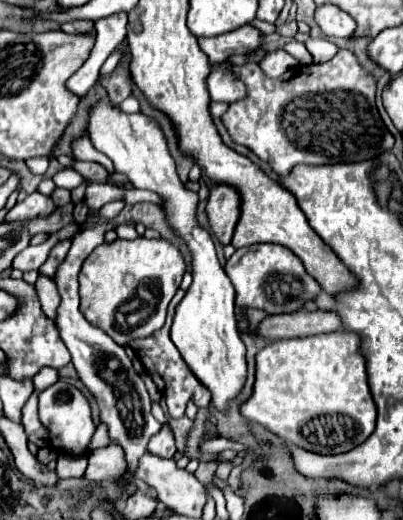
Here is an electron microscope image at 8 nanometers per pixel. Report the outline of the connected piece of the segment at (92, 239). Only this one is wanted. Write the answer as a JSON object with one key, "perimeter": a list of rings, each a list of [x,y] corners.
{"perimeter":[[[103,223],[97,225],[95,229],[85,229],[79,231],[73,237],[71,249],[67,253],[67,259],[59,265],[59,275],[55,277],[59,295],[61,295],[61,305],[59,305],[59,317],[55,321],[63,343],[67,345],[71,357],[73,357],[73,365],[75,371],[79,375],[79,379],[83,381],[83,385],[89,389],[89,393],[95,397],[97,405],[99,405],[99,421],[107,425],[109,431],[109,439],[115,441],[123,451],[125,451],[125,461],[127,461],[127,471],[125,475],[117,481],[119,487],[127,487],[127,483],[131,483],[131,479],[137,473],[137,465],[139,465],[139,457],[147,451],[147,443],[149,439],[159,433],[161,423],[153,417],[151,413],[151,401],[149,401],[149,393],[145,389],[143,379],[137,375],[137,371],[133,369],[133,363],[129,361],[125,349],[121,345],[117,345],[113,339],[109,339],[99,327],[91,325],[83,313],[79,311],[79,293],[77,293],[77,275],[79,269],[83,265],[83,261],[87,259],[87,255],[99,247],[103,243],[103,235],[111,229],[117,229],[117,225],[113,223]]]}

